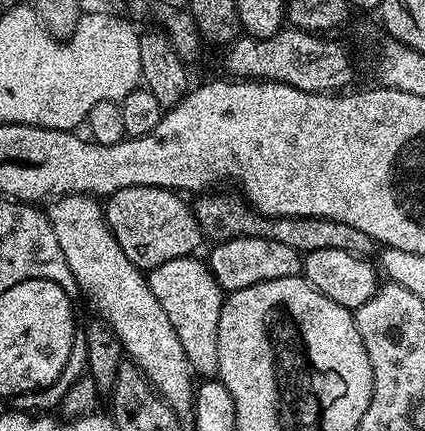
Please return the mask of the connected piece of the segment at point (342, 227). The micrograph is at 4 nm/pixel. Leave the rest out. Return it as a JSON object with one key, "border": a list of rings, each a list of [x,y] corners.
{"border":[[[223,191],[200,196],[198,198],[200,201],[194,202],[193,205],[199,228],[202,229],[204,238],[208,242],[218,243],[234,237],[271,237],[277,243],[285,243],[285,247],[293,247],[301,255],[336,249],[371,259],[374,258],[375,249],[377,253],[377,242],[369,235],[365,235],[365,231],[357,231],[357,227],[349,227],[349,223],[337,223],[320,217],[277,217],[272,220],[255,212],[240,196],[226,197],[219,192]]]}

